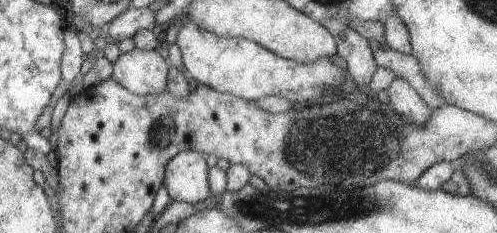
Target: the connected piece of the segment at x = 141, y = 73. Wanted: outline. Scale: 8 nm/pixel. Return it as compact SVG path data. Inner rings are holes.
M133 47L111 64L110 77L135 95L160 94L166 91L166 74L170 64L154 50Z

